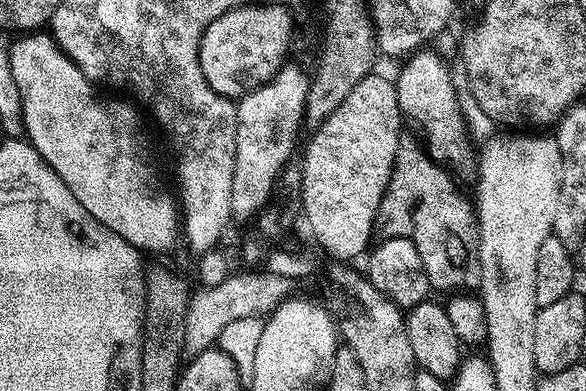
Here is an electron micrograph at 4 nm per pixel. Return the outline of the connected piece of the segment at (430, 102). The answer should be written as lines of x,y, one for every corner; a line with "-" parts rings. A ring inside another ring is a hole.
419,50
407,62
400,76
394,79
401,116
408,118
409,115
424,129
432,150
452,159
462,158
468,151
468,127
464,124
460,99
447,65
434,52

